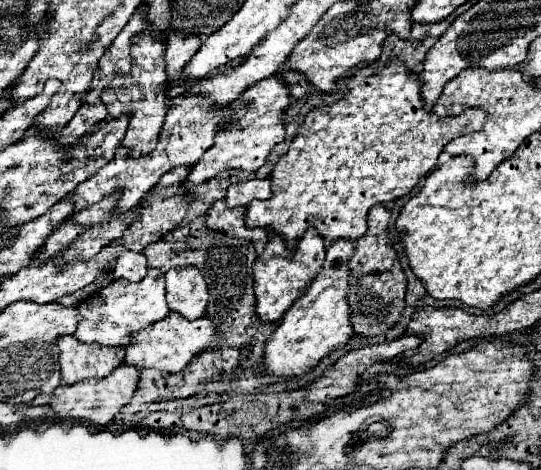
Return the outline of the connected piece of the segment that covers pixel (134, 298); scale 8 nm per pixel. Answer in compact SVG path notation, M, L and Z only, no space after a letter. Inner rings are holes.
M149 269L145 279L139 283L117 279L93 293L89 299L81 301L77 309L81 311L83 319L77 325L75 339L99 345L125 345L125 341L131 339L131 333L141 331L145 325L151 325L169 315L165 301L165 277L159 269Z

